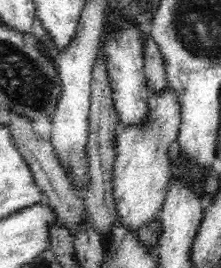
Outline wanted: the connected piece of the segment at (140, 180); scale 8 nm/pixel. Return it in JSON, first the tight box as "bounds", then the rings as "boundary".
{"bounds":[113,37,181,249],"boundary":[[[150,37],[145,39],[144,47],[142,48],[145,50],[145,76],[150,91],[149,99],[147,100],[147,115],[139,125],[126,127],[122,134],[118,135],[118,137],[116,136],[115,161],[113,165],[113,195],[116,203],[117,219],[134,228],[138,235],[140,235],[142,242],[152,244],[154,249],[156,249],[156,244],[162,233],[161,221],[158,217],[161,214],[167,187],[173,175],[169,162],[169,149],[178,139],[181,113],[178,97],[175,97],[167,81],[166,62],[164,62],[164,56],[162,56],[160,48]]]}

